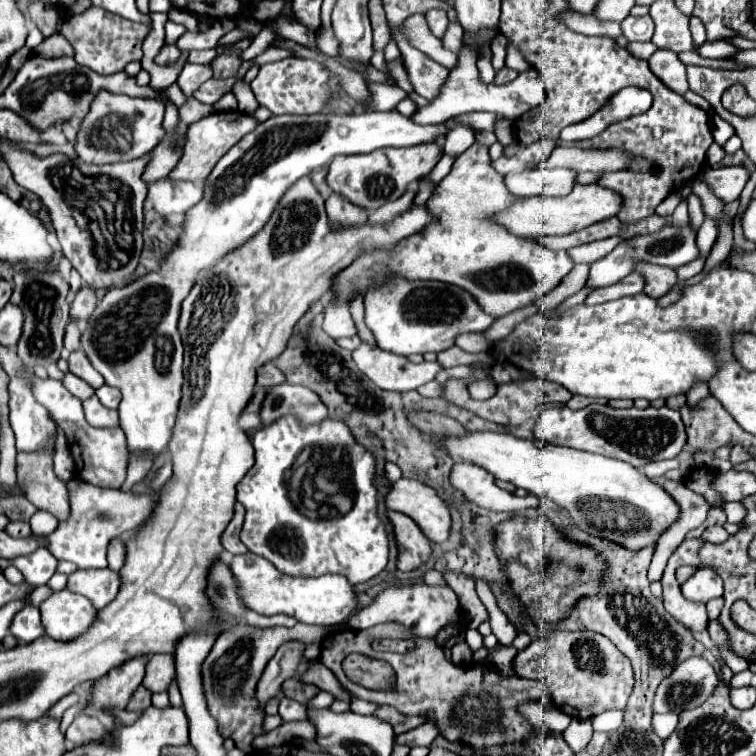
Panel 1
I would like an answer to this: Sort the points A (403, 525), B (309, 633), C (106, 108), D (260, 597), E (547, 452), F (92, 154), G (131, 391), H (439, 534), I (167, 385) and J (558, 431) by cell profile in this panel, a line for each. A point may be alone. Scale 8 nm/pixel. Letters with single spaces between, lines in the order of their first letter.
A
B
C F
D
E
G I
H
J

